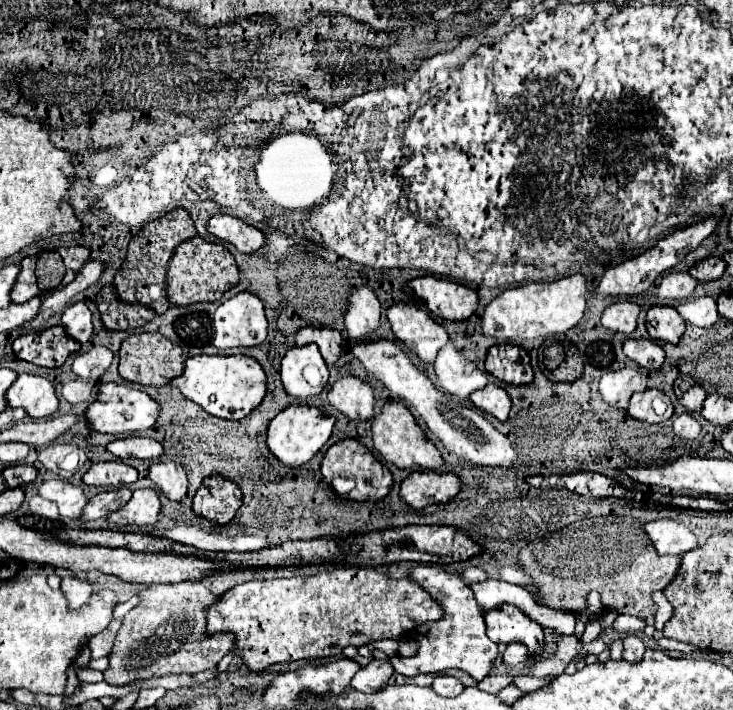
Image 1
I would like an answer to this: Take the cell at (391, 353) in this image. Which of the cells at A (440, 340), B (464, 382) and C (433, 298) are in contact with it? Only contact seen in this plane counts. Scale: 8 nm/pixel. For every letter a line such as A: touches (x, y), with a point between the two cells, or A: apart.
A: touches (401, 345)
B: touches (450, 394)
C: apart

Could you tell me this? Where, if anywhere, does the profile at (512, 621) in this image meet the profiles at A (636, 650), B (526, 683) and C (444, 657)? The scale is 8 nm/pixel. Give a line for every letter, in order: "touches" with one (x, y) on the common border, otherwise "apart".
A: apart
B: apart
C: touches (486, 630)

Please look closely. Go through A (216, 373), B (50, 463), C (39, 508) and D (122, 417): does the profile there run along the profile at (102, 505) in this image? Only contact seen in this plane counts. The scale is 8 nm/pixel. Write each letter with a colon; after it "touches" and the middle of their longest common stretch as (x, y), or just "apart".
A: apart
B: apart
C: apart
D: apart

